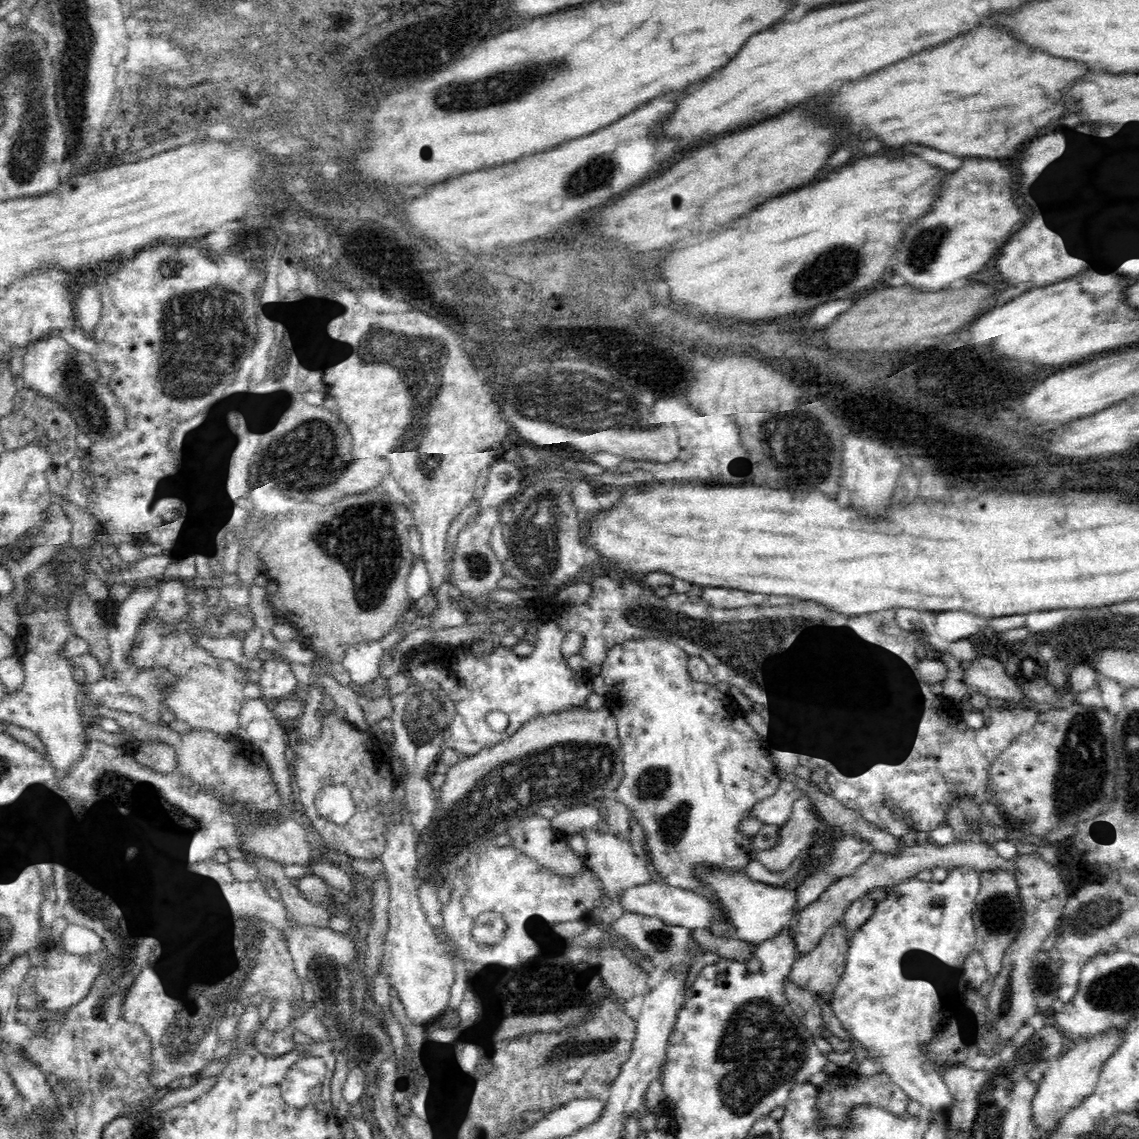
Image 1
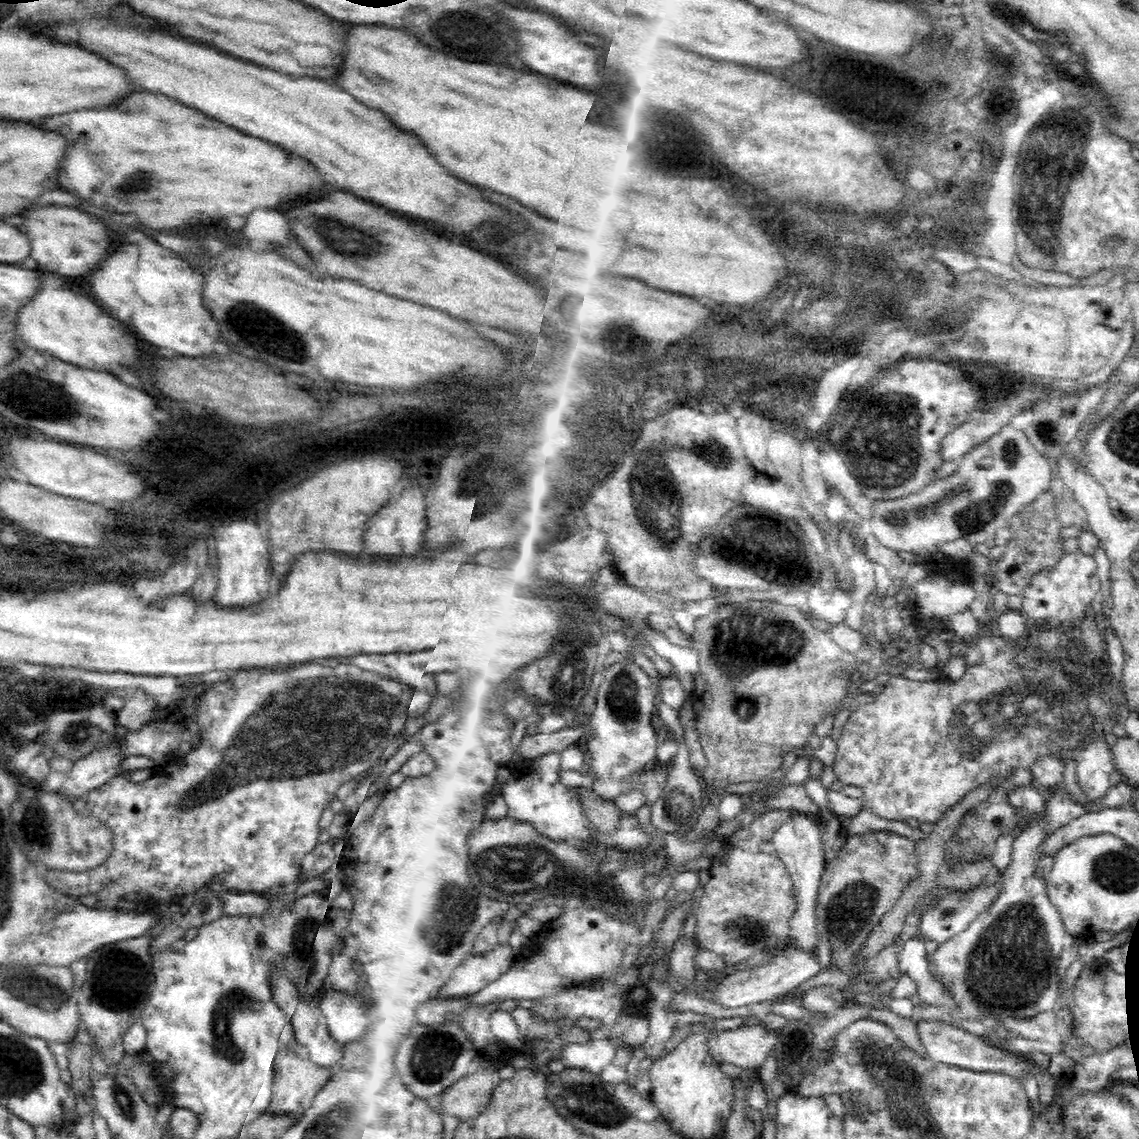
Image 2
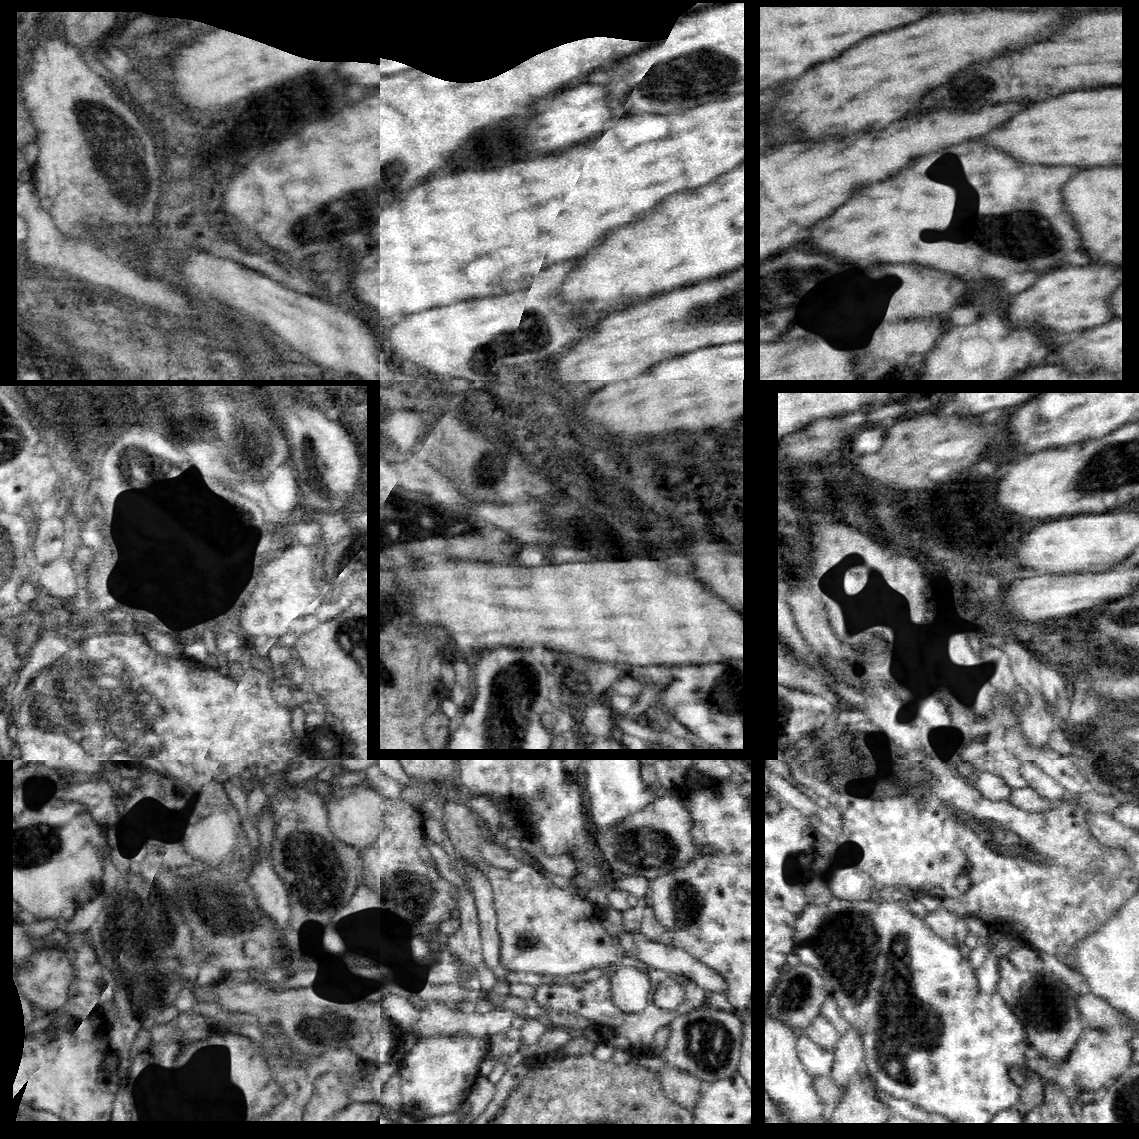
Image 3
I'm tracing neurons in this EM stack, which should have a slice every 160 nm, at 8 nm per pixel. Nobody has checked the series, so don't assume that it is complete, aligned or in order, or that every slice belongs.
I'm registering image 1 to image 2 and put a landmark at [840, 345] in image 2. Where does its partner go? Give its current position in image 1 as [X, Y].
[237, 250]

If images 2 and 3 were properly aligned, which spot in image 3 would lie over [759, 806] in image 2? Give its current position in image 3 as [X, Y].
[383, 771]

